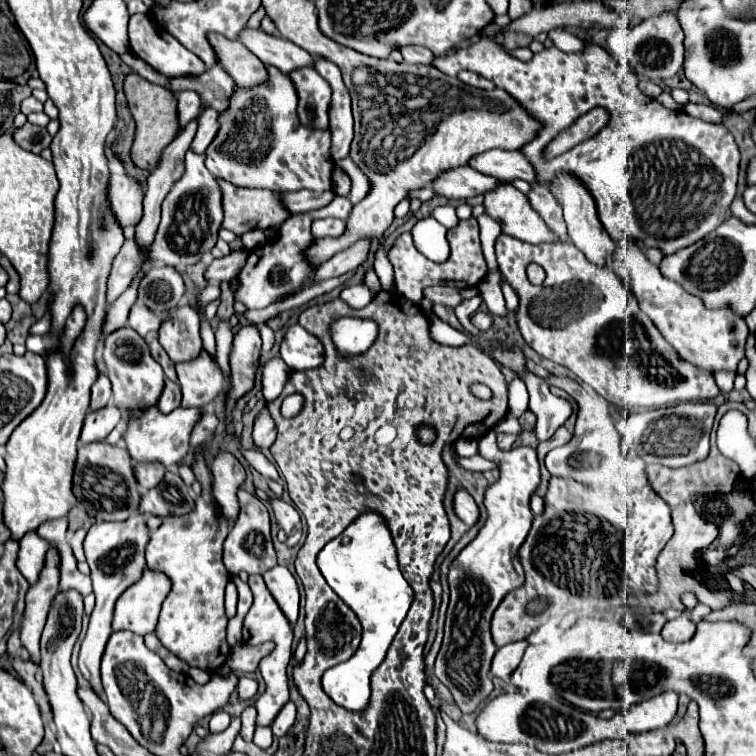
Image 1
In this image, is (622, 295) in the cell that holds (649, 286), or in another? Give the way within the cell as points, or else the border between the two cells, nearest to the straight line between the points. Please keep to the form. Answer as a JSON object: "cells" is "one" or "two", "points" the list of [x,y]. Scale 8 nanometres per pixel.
{"cells":"two","points":[[611,269],[630,286],[644,314],[654,322],[660,334],[666,339],[666,342],[683,359]]}

